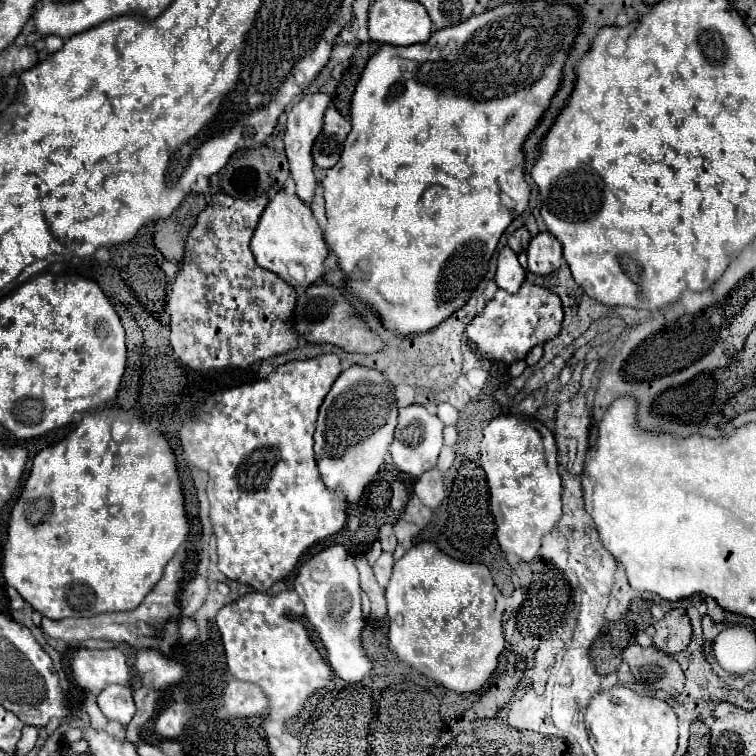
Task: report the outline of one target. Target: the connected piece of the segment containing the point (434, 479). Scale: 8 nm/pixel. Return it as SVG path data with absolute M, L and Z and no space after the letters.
M432 468L428 472L424 472L416 486L414 486L416 496L422 500L424 506L428 508L436 508L442 500L444 500L444 484L442 484L442 472Z

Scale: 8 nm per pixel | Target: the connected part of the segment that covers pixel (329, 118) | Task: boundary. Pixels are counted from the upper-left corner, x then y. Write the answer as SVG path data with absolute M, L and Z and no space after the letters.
M328 106L324 114L322 134L314 140L312 146L314 164L320 168L332 168L340 158L348 132L350 132L350 122L336 110L336 106Z

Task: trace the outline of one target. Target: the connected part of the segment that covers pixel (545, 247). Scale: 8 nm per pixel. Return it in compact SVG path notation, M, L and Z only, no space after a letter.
M540 232L528 246L528 270L538 276L548 276L560 266L562 244L548 232Z

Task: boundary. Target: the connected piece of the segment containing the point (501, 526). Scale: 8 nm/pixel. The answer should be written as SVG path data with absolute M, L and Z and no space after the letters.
M526 414L498 416L484 428L480 466L490 486L491 511L500 514L500 518L494 520L500 548L530 562L538 554L544 534L550 532L562 516L562 480L554 434L542 422Z

